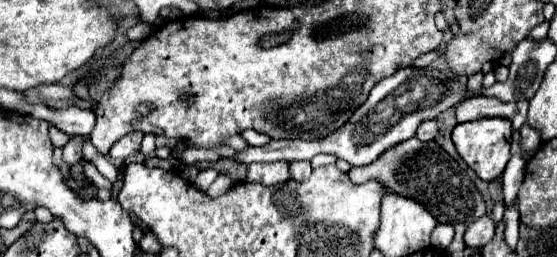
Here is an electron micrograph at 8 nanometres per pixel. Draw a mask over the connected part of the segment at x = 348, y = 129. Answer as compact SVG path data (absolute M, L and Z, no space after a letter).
M406 67L406 69L396 71L392 77L386 77L384 81L380 81L380 85L374 85L372 93L368 95L368 101L364 101L364 105L360 105L352 113L348 123L344 123L340 129L336 129L328 137L320 137L316 141L274 139L268 145L248 147L240 151L240 157L236 159L250 165L254 161L280 161L280 159L298 161L298 159L312 159L318 153L330 153L348 161L350 165L368 165L388 147L414 137L422 121L434 119L440 111L452 107L462 97L470 97L470 91L462 95L460 81L454 73L450 75L450 71Z

